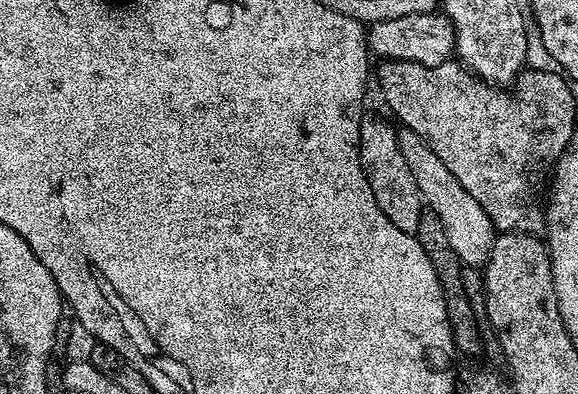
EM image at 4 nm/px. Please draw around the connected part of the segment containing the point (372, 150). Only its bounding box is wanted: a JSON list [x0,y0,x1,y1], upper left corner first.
[359,113,423,234]

